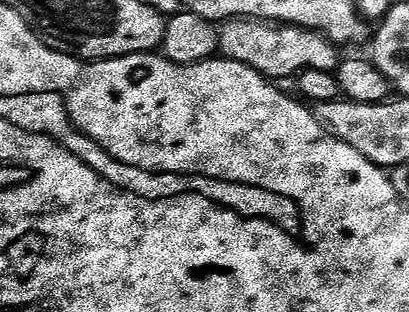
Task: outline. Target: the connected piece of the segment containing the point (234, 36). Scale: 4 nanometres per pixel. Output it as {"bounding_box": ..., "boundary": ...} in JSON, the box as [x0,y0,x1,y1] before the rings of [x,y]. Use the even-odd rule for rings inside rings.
{"bounding_box":[219,18,341,80],"boundary":[[[233,18],[219,26],[219,54],[228,62],[240,62],[268,80],[291,78],[307,70],[335,74],[341,61],[340,47],[317,30],[276,24],[258,18]]]}

